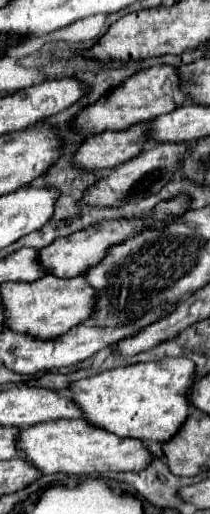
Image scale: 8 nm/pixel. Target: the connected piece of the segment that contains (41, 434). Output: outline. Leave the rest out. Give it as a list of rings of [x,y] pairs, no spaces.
[[[56,419],[50,423],[40,423],[20,431],[18,449],[24,451],[24,459],[32,461],[44,475],[68,473],[68,475],[88,475],[104,471],[140,471],[152,453],[138,439],[124,439],[92,425],[86,419]]]

